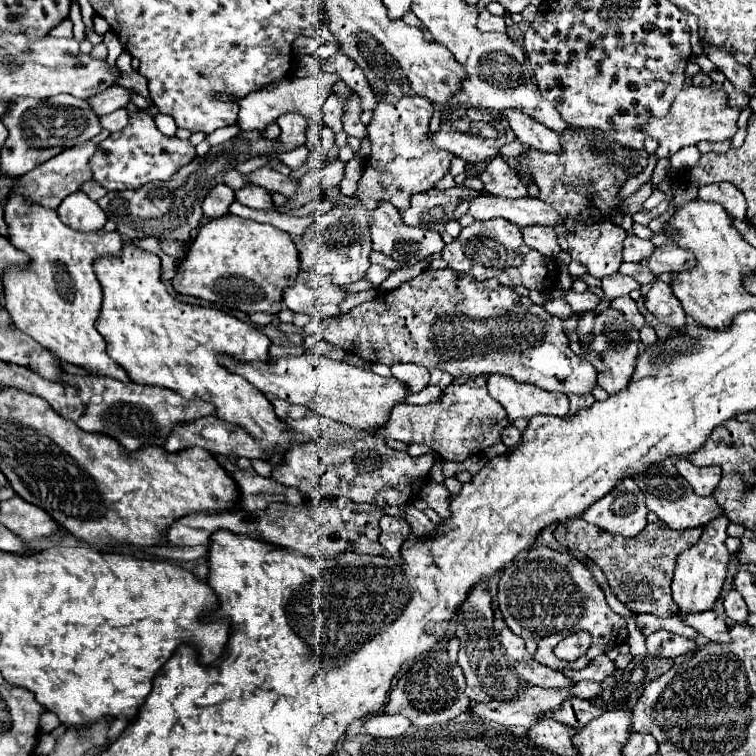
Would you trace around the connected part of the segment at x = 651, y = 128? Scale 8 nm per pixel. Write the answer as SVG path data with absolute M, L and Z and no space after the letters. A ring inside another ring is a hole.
M683 87L667 117L659 119L659 121L649 121L643 131L645 135L653 137L659 141L661 145L661 153L657 155L659 159L661 157L671 157L673 153L677 153L679 149L687 147L687 145L697 145L699 141L727 141L727 139L733 139L733 135L737 133L737 119L739 119L739 109L731 107L729 105L729 95L719 89L711 89L711 87Z

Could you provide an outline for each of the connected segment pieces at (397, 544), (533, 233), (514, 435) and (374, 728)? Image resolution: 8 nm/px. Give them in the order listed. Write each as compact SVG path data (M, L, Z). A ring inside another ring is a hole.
M385 515L379 525L381 525L381 535L379 535L381 545L391 553L395 561L401 561L401 545L411 537L411 527L407 525L405 519L391 515Z
M541 225L525 227L523 239L527 241L527 245L531 245L531 249L537 249L539 253L543 253L547 257L557 257L561 251L559 241L557 241L557 233L551 227L541 227Z
M509 425L505 431L503 431L503 443L509 447L509 449L513 449L513 447L517 447L519 443L521 443L521 431L515 427L515 425Z
M373 715L365 721L365 733L371 737L397 737L401 735L407 727L411 725L411 721L407 721L407 717L403 715Z

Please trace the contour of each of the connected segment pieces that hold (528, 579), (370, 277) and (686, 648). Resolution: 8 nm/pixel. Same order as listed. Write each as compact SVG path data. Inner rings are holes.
M535 545L521 553L511 565L507 565L499 579L499 609L505 617L507 627L523 639L537 641L535 659L553 669L583 669L595 657L603 655L605 649L623 645L627 641L627 621L613 613L607 605L601 587L597 585L591 571L565 551L553 551L545 545ZM575 631L589 631L593 643L587 657L567 663L553 655L555 645Z
M371 265L369 271L365 273L365 279L367 279L369 283L373 283L373 287L379 287L389 275L391 275L391 273L387 273L381 265Z
M655 631L653 635L647 637L647 649L655 657L677 657L677 655L693 655L701 647L693 639L685 639L669 631Z

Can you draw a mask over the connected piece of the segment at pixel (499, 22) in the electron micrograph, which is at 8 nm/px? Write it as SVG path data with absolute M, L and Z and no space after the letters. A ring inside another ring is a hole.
M483 9L479 13L479 23L477 25L479 25L481 31L497 31L497 33L505 31L505 19L491 15L487 9Z

